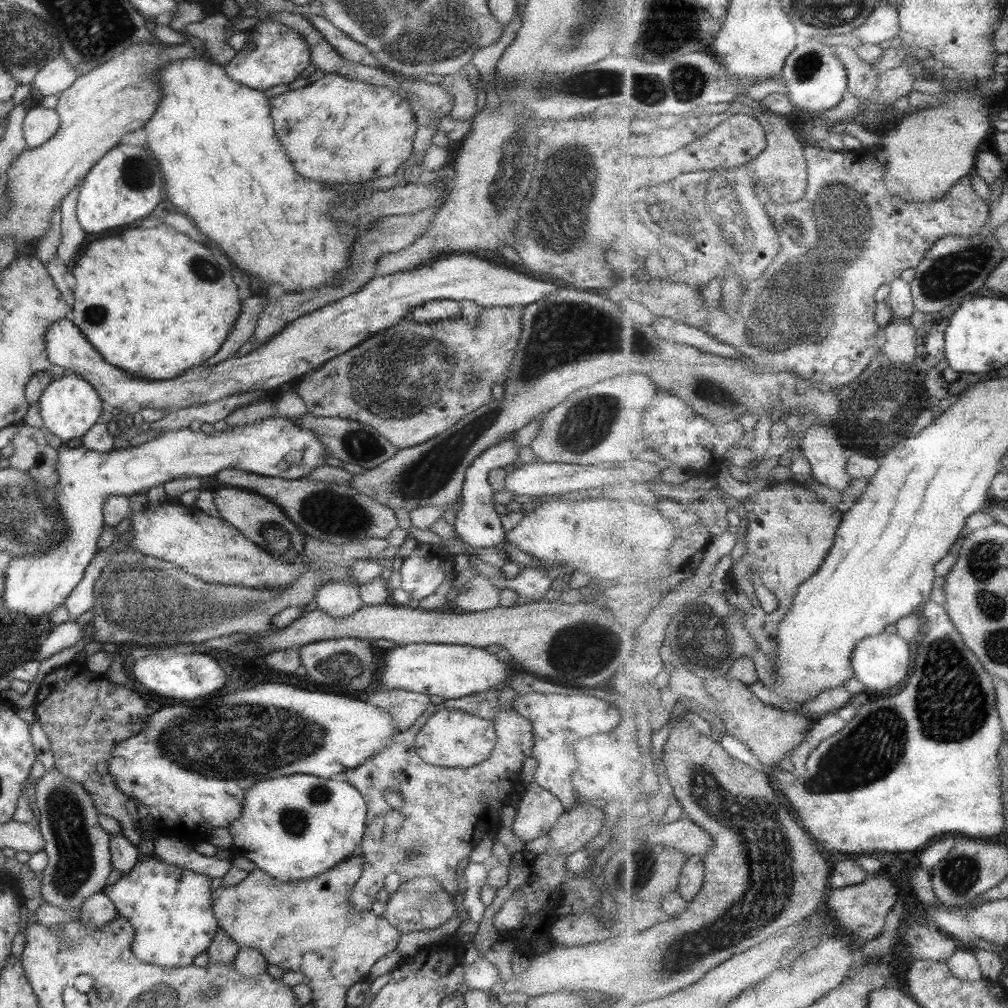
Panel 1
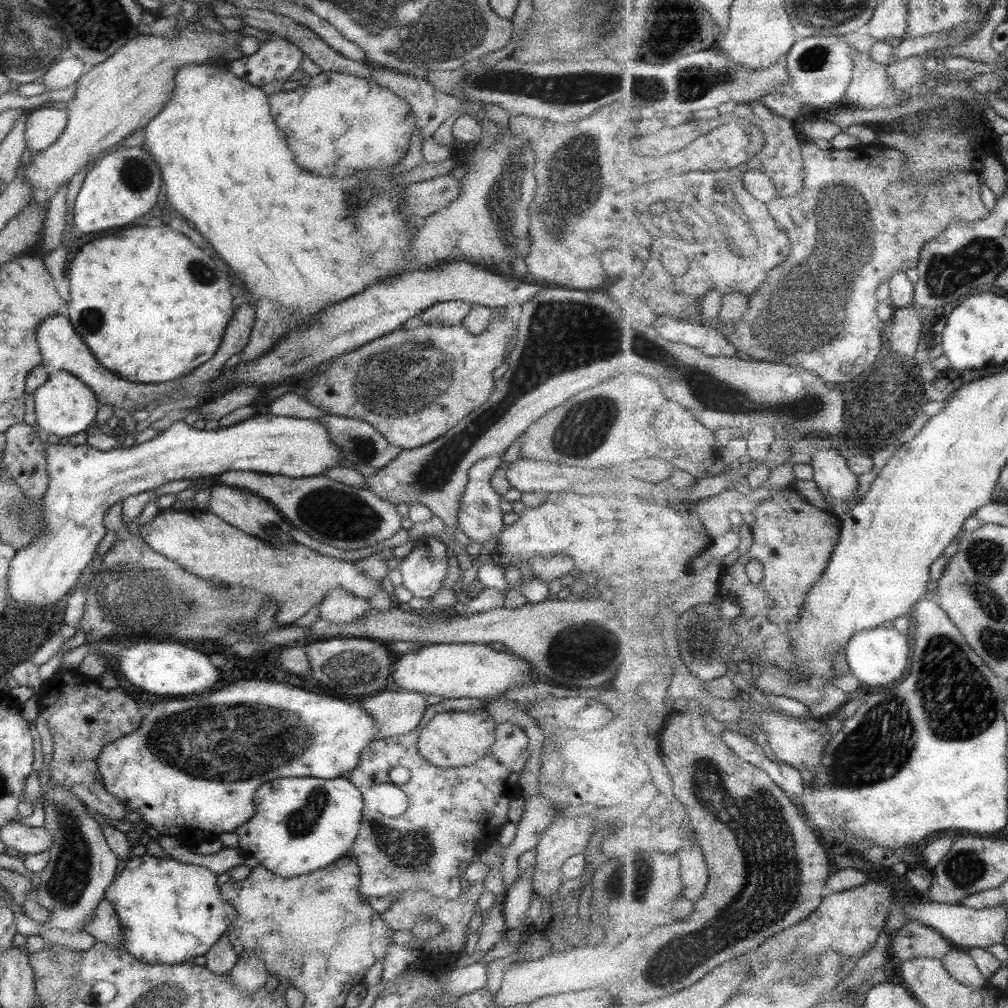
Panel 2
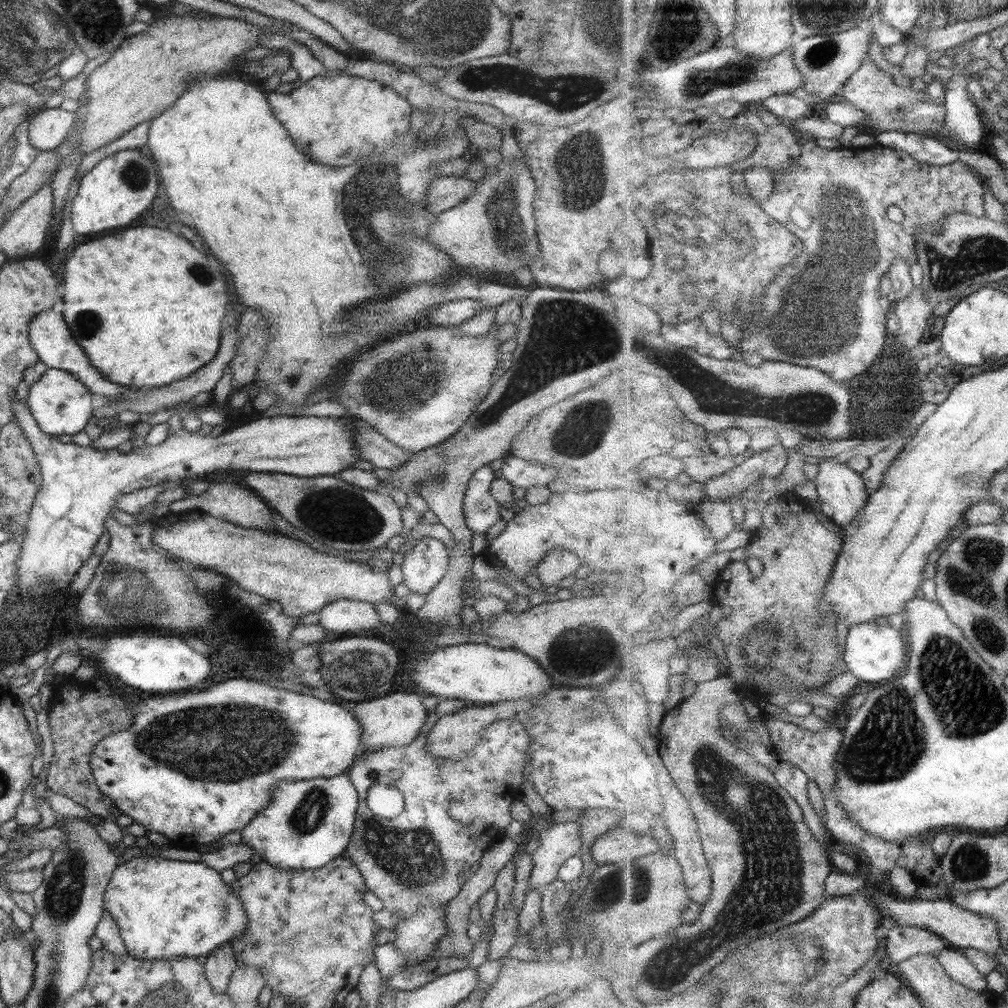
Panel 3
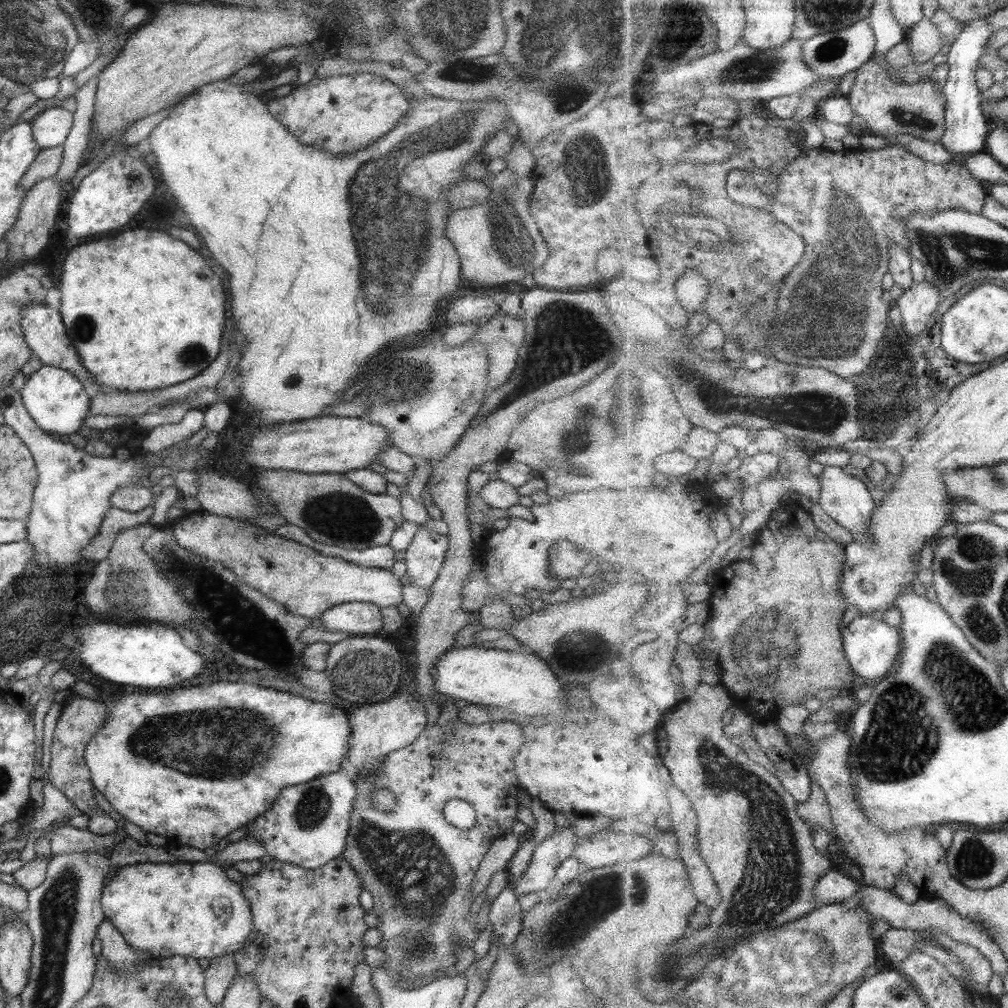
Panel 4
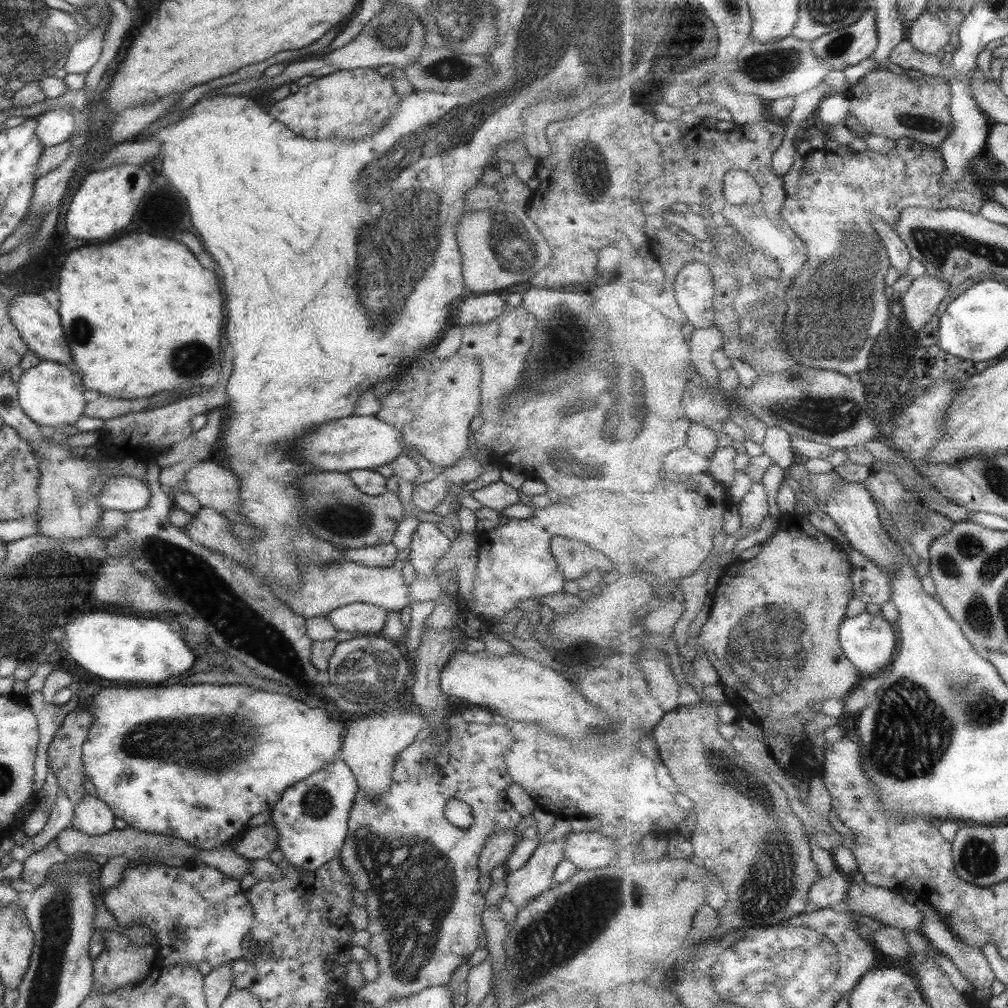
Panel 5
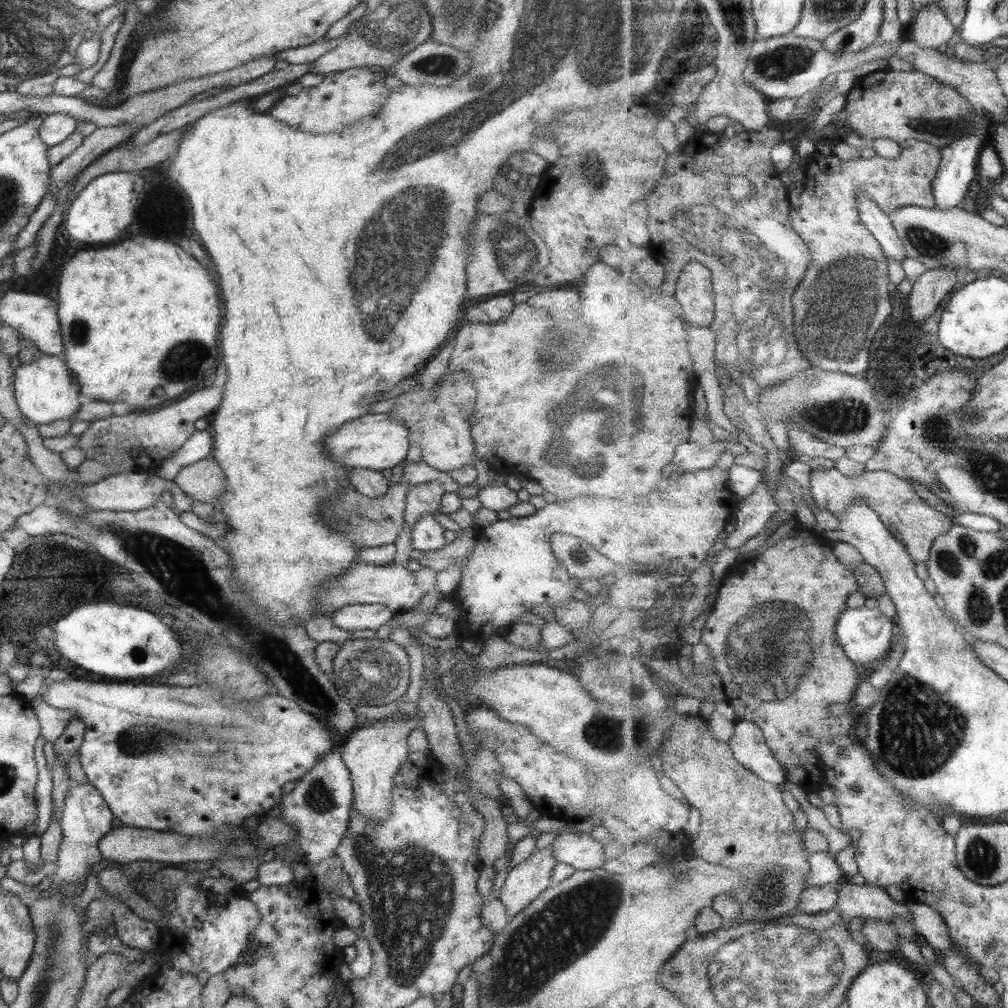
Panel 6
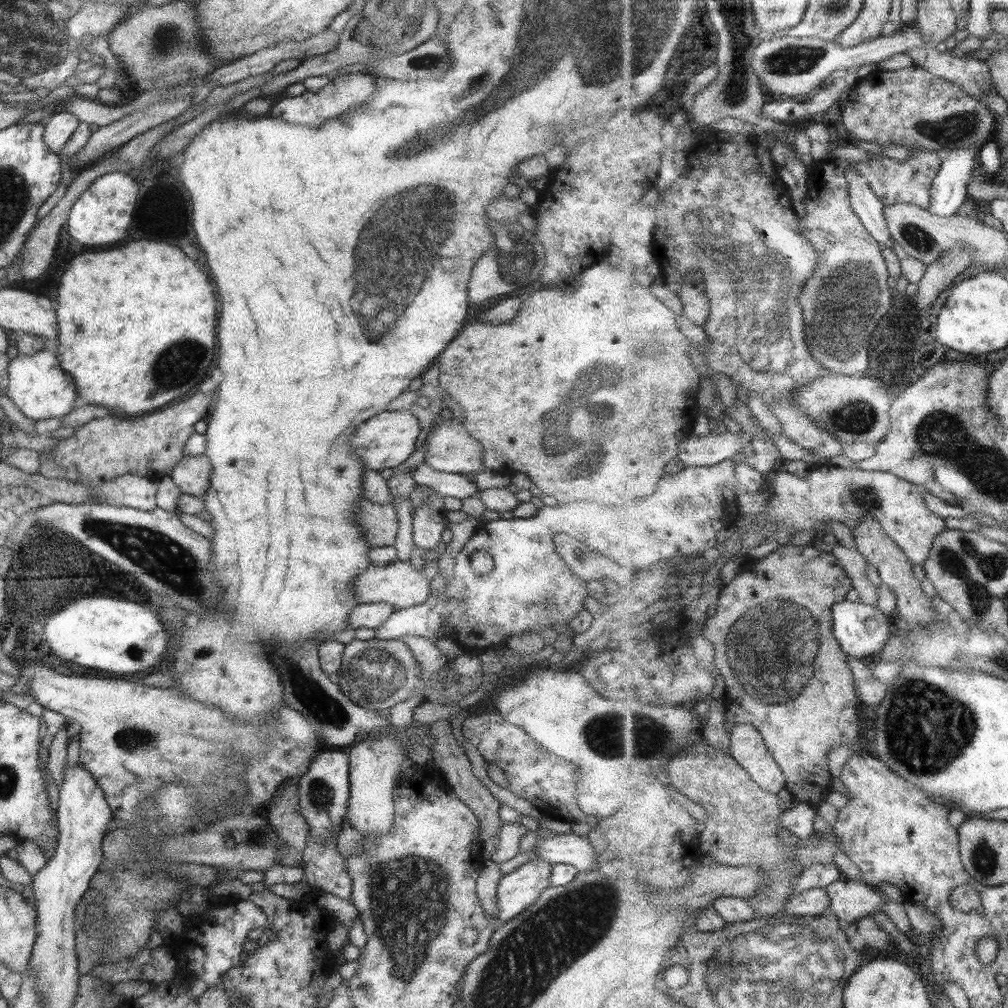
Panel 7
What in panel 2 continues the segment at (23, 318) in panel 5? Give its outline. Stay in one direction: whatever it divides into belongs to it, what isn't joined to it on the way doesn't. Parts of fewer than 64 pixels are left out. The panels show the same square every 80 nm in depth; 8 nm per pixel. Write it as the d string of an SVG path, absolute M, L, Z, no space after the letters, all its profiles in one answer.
M60 314L47 316L45 320L40 322L38 332L36 332L36 341L42 356L42 364L49 364L59 368L60 371L70 372L91 389L98 404L107 404L107 407L118 407L127 412L150 409L155 406L153 400L156 400L160 394L172 392L180 384L181 378L157 384L132 383L131 381L120 379L114 372L102 367L97 362L86 344L72 329L67 317L63 317Z

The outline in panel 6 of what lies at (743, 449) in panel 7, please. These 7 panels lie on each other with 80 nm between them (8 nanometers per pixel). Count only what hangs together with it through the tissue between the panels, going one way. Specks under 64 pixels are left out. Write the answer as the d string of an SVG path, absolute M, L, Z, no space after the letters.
M715 440L709 446L700 446L696 442L687 441L676 448L672 462L684 472L697 472L701 469L715 467L719 454L729 450L722 441Z

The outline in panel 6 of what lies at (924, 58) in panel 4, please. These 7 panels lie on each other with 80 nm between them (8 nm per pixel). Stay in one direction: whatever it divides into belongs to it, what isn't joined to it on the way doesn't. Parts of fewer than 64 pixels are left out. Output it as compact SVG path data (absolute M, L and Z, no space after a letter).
M936 3L924 6L914 17L911 40L923 48L937 49L943 44L947 45L958 30Z

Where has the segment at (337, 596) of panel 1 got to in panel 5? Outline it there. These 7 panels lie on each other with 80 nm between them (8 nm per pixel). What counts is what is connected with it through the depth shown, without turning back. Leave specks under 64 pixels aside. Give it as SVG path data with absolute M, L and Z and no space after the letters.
M351 603L328 612L325 617L336 631L376 634L382 629L386 610L374 604Z

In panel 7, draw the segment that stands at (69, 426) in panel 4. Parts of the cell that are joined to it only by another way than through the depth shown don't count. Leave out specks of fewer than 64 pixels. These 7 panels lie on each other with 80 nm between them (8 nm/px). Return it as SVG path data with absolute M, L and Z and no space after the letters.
M42 349L31 356L18 354L9 361L7 367L6 396L19 409L19 412L31 420L59 419L65 416L73 406L76 397L74 380L65 372L57 360L56 354Z

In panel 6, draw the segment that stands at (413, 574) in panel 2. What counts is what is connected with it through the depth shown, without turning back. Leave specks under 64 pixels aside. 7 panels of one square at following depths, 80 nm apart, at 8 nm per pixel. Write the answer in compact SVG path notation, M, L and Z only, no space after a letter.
M431 510L421 515L411 530L411 547L418 553L428 553L445 546L444 529L437 523Z

